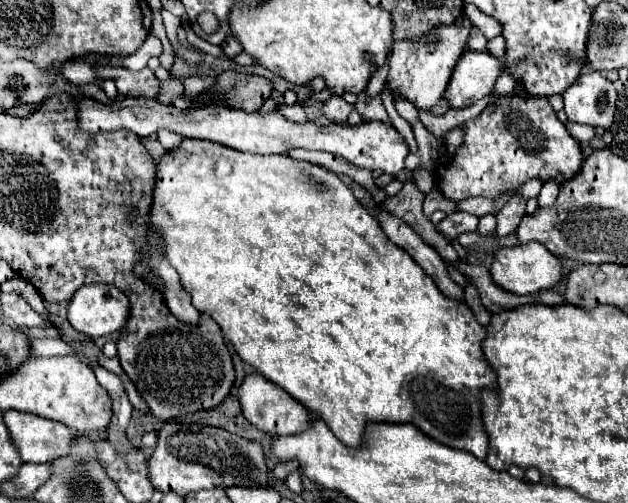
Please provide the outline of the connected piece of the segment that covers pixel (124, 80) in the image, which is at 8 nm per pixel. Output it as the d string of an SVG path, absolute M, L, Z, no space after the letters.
M96 68L100 78L112 78L116 82L118 92L122 92L124 96L132 96L132 98L156 98L158 92L158 80L152 74L150 68L144 68L140 72L132 72L126 68Z

